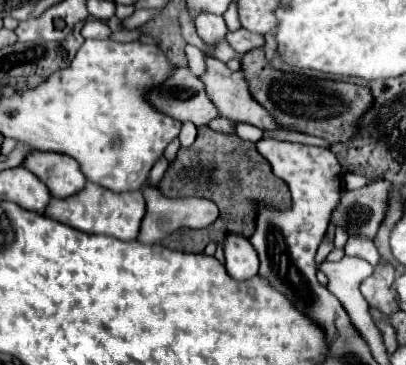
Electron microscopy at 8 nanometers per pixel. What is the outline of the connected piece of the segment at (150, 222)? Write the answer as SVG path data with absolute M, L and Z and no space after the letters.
M147 187L143 191L143 195L145 195L145 201L147 201L147 211L145 211L139 235L137 235L137 241L141 241L141 243L157 243L157 241L161 241L163 237L167 237L169 233L173 233L179 227L203 229L203 227L209 227L219 217L217 205L213 201L207 201L207 199L197 199L197 197L169 199L153 187Z

